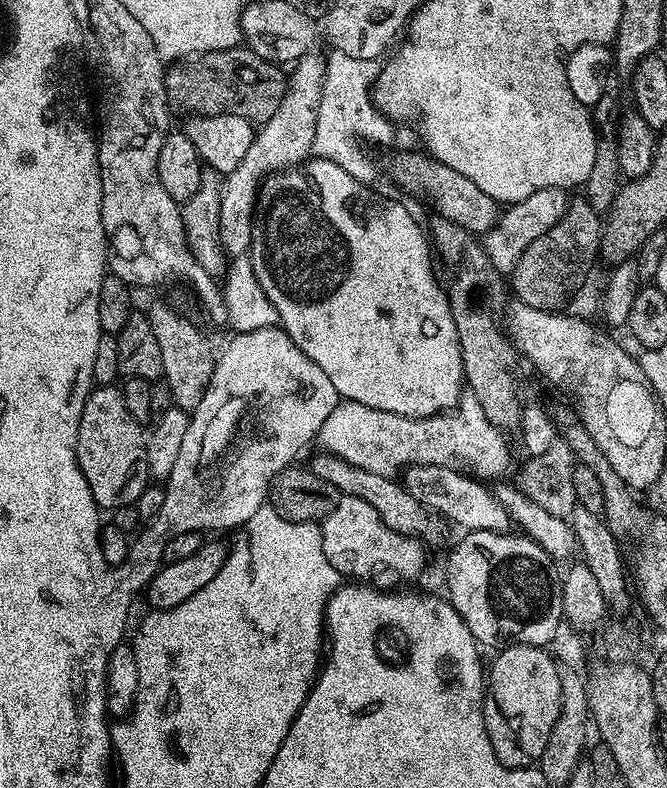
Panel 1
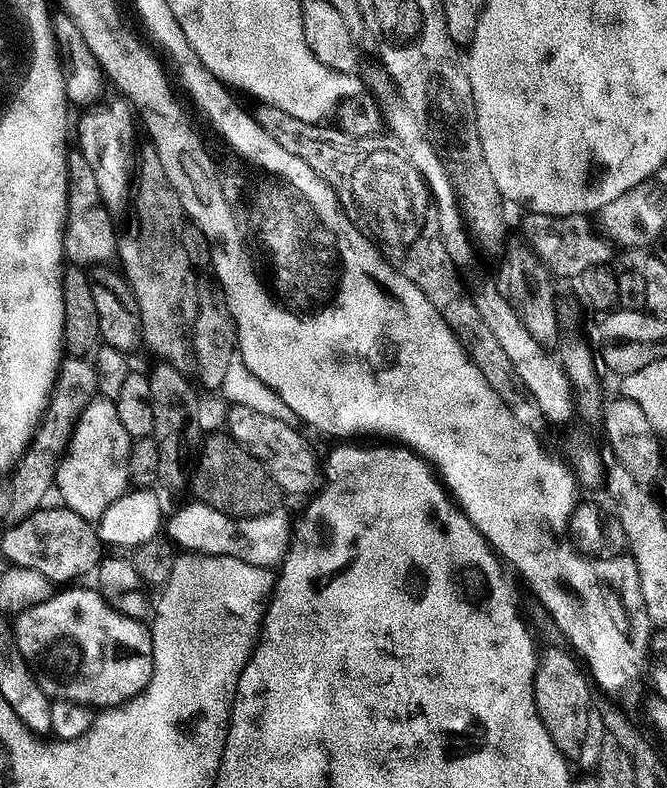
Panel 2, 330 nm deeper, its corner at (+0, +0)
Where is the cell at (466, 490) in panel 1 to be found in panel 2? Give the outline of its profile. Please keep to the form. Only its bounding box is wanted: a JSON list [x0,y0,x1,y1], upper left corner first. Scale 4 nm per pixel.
[228,405,322,494]

